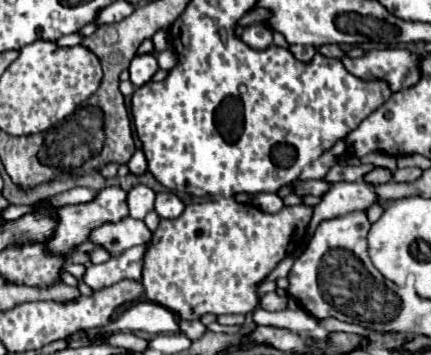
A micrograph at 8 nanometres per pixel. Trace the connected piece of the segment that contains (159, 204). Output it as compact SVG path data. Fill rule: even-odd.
M157 193L157 199L155 199L155 211L159 213L159 217L163 219L175 219L183 213L185 205L183 201L175 195L175 193Z

